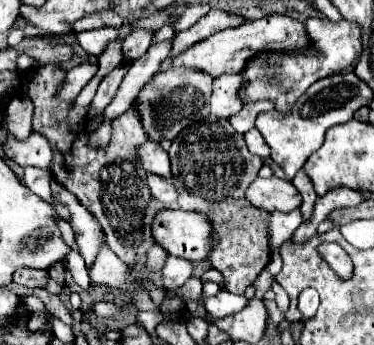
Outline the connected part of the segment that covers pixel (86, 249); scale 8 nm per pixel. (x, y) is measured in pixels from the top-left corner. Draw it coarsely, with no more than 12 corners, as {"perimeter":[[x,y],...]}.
{"perimeter":[[51,177],[51,191],[69,209],[75,243],[89,267],[103,229],[71,191]]}

